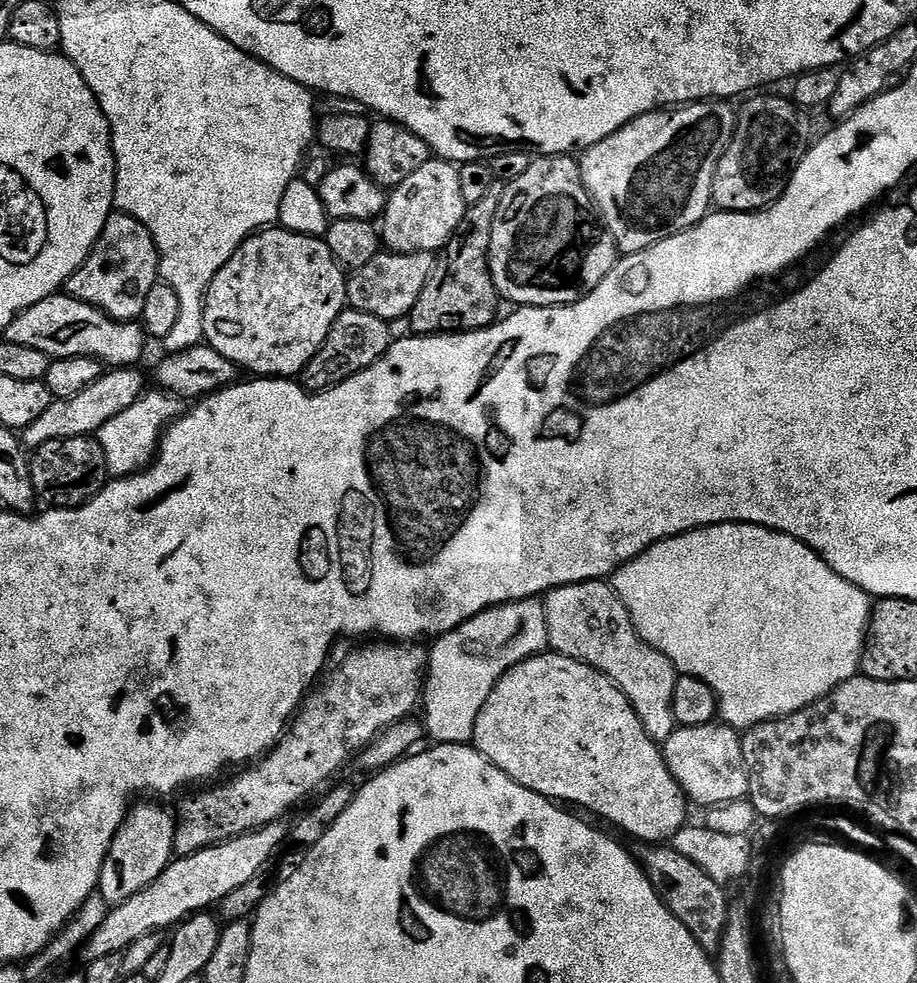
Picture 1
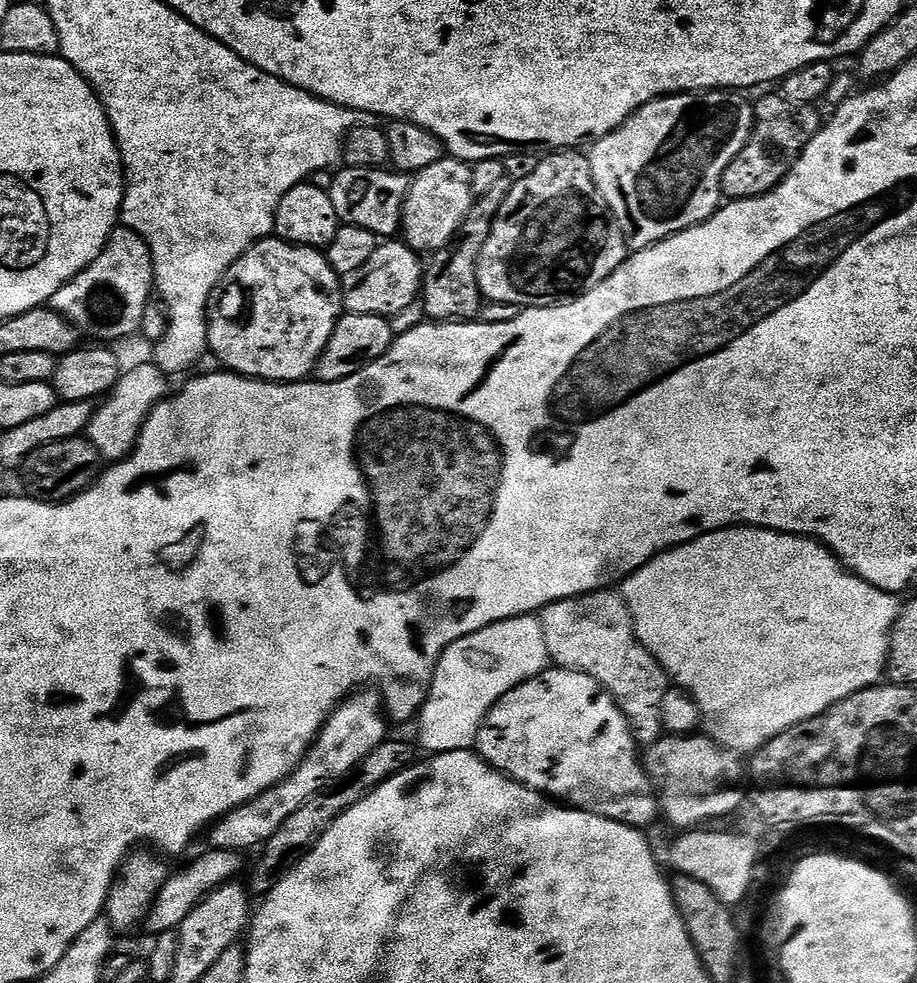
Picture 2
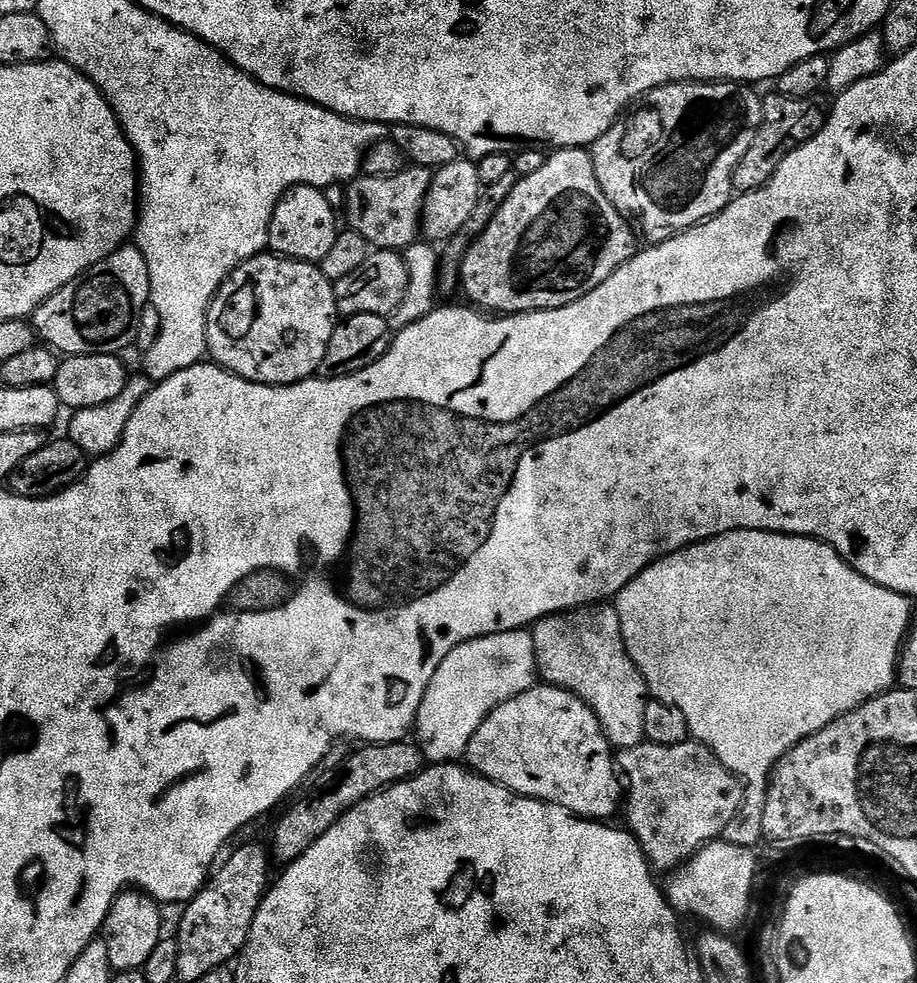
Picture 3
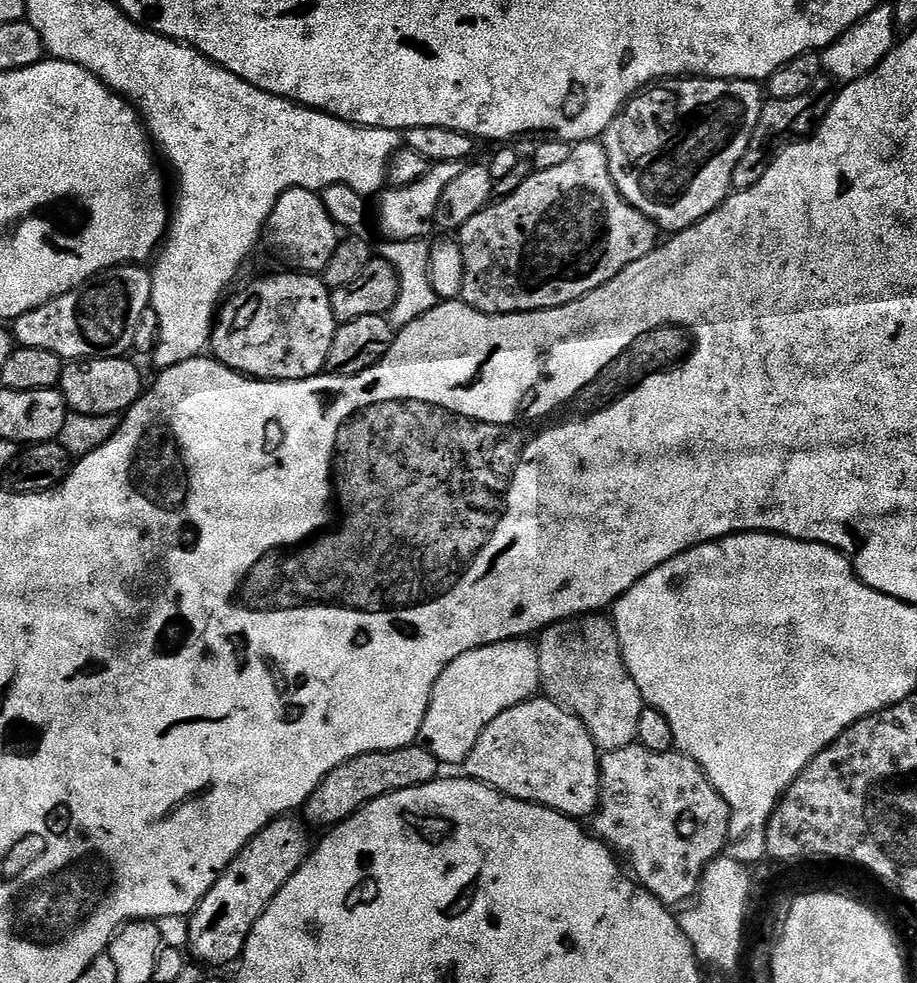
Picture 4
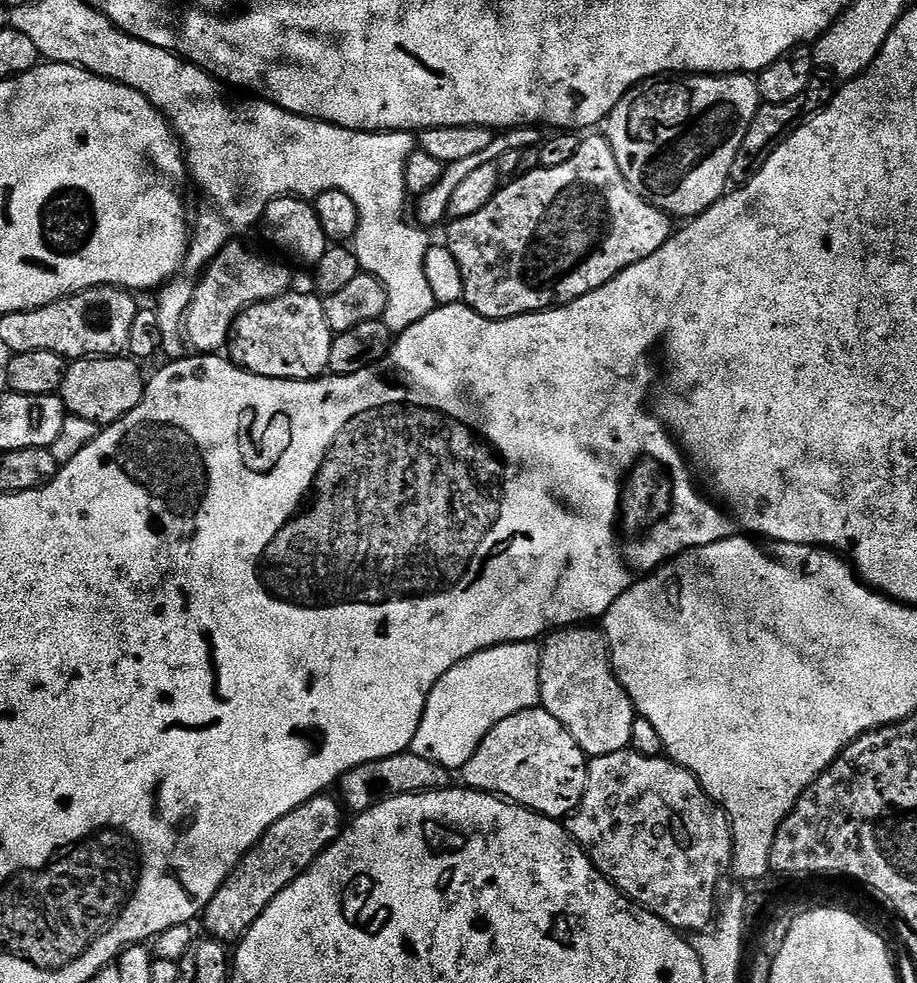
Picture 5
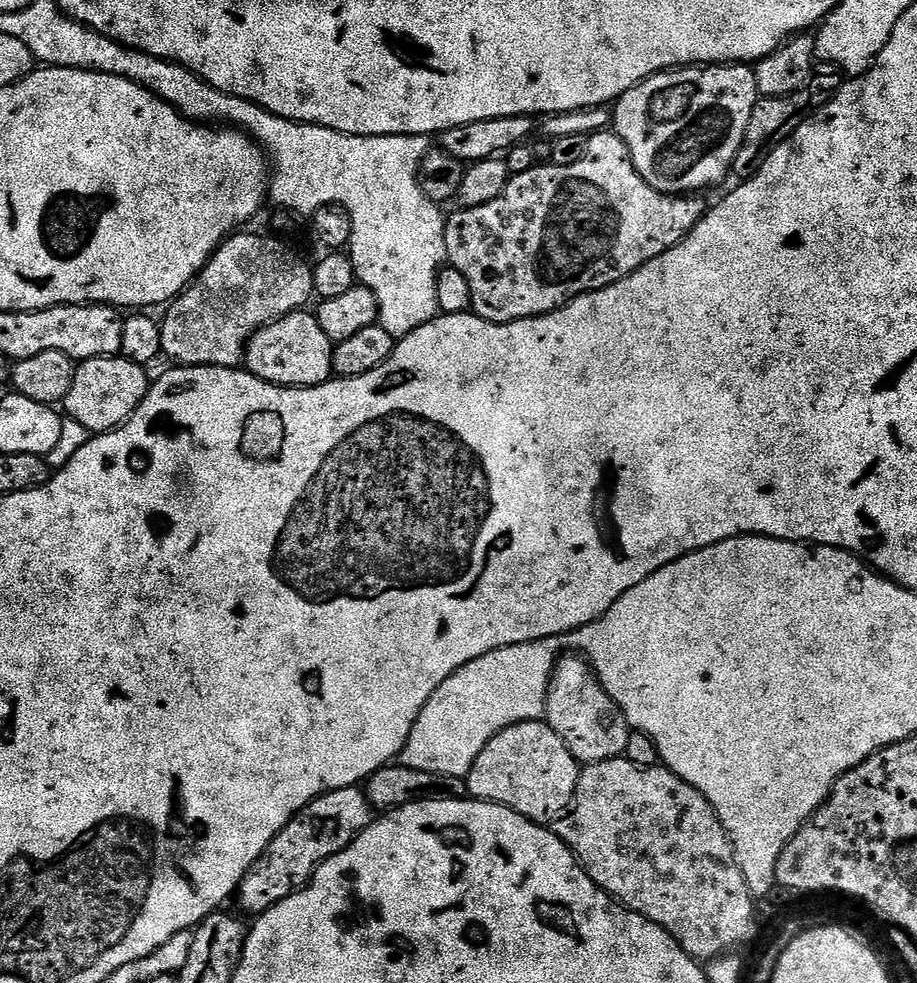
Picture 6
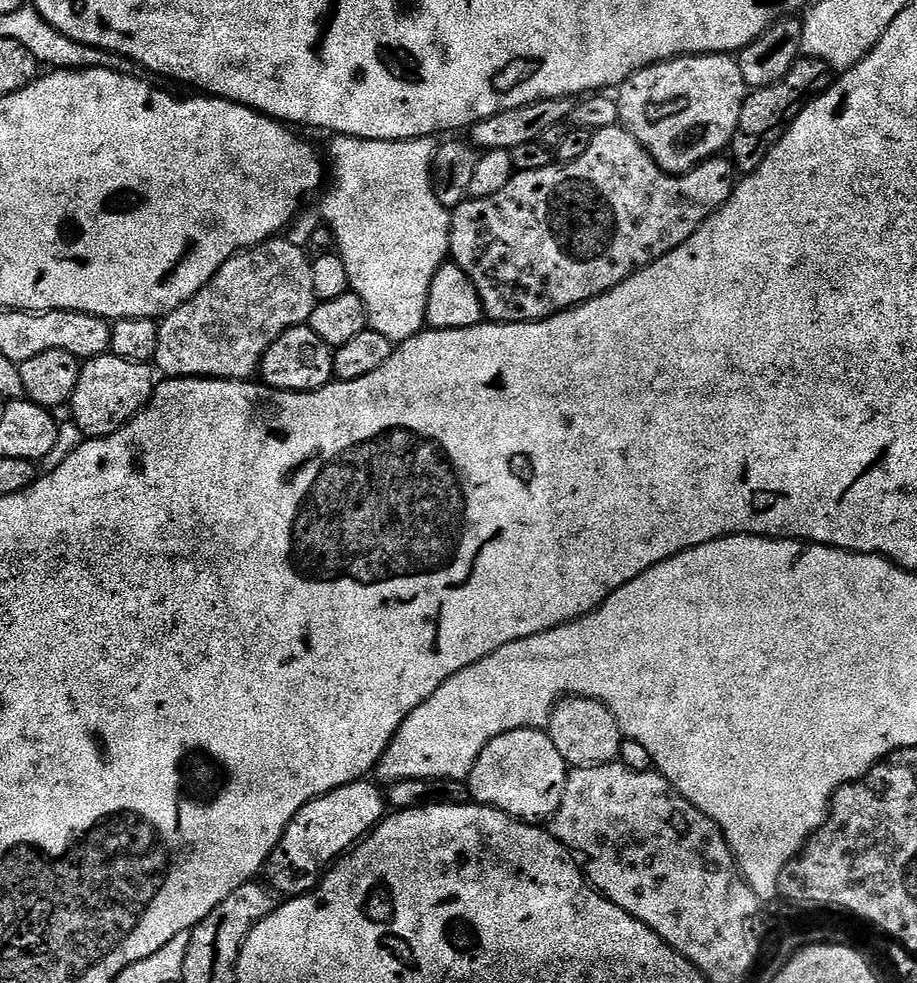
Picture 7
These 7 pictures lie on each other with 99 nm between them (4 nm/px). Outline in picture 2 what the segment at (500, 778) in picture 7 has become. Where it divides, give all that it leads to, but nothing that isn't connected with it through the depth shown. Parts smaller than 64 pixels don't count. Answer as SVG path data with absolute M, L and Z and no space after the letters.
M552 666L514 686L514 690L505 694L486 714L474 748L489 766L553 801L641 830L654 823L656 816L658 820L656 793L644 771L632 728L616 699L597 680L590 678L590 674Z

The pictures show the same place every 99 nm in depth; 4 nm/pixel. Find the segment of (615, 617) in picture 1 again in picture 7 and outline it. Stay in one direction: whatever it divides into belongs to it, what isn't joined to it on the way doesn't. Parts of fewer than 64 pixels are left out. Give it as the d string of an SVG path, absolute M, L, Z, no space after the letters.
M565 695L552 710L546 729L549 738L558 746L558 754L572 768L593 768L611 764L619 757L622 733L614 714L599 700L585 696Z

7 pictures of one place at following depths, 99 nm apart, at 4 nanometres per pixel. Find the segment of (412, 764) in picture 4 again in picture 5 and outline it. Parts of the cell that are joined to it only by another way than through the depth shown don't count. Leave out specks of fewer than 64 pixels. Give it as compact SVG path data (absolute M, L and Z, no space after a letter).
M409 750L350 769L338 781L338 789L340 788L338 796L349 813L359 814L370 810L378 802L389 800L392 796L430 792L437 788L451 788L454 784L452 776L453 773L449 769L430 762L426 758L418 758L416 752Z

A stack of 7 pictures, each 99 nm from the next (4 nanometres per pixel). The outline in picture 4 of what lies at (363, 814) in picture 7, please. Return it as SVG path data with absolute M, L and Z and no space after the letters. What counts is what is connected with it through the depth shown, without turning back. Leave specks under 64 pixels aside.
M281 818L272 820L261 832L254 834L250 842L226 866L226 870L214 882L212 889L202 898L192 915L187 917L188 948L192 956L201 965L235 965L244 955L244 944L250 938L250 930L262 918L266 906L294 878L297 870L308 860L308 854L314 847L314 840L308 837L309 829L299 819Z

